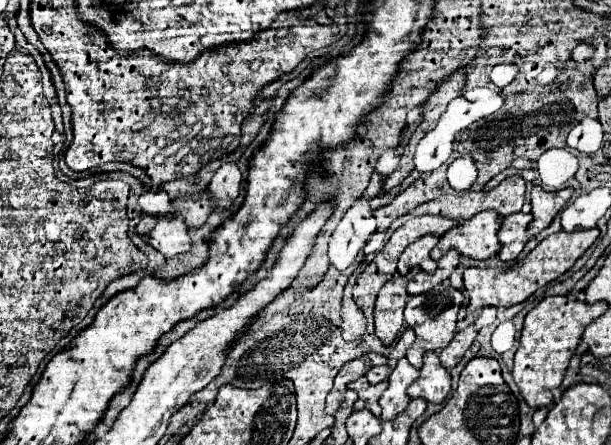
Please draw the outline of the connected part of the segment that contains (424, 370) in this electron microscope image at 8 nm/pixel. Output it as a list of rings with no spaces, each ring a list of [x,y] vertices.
[[[426,352],[424,366],[420,368],[420,378],[408,388],[408,396],[440,404],[448,396],[448,392],[450,392],[450,374],[440,364],[436,352]]]

